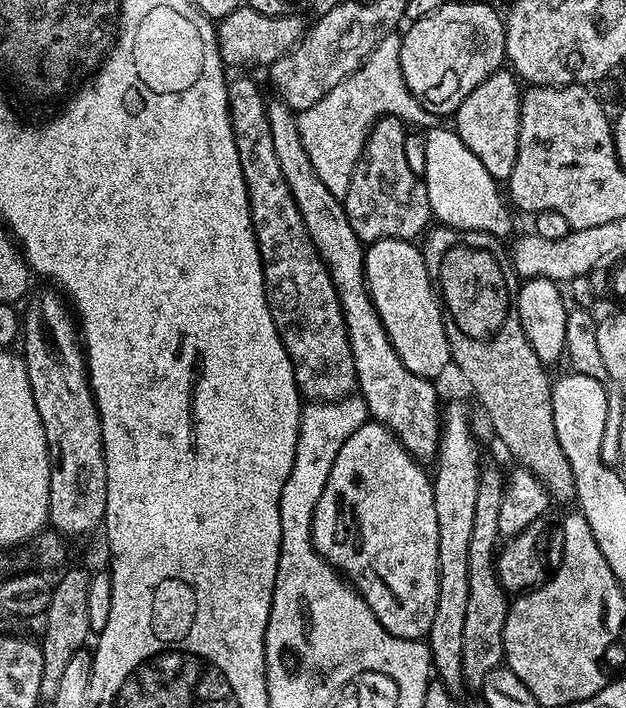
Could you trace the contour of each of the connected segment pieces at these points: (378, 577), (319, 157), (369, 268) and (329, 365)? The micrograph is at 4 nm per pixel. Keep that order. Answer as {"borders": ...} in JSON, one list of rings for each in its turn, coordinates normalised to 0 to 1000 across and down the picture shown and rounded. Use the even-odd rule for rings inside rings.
{"borders":[[[[589,596],[580,599],[553,624],[546,624],[546,636],[540,636],[540,647],[534,647],[534,658],[527,664],[527,675],[521,675],[521,686],[514,703],[508,703],[508,715],[498,733],[498,768],[522,797],[530,798],[545,814],[554,816],[575,843],[597,862],[604,879],[623,895],[650,904],[677,904],[687,890],[687,879],[693,879],[693,860],[700,857],[700,726],[693,720],[693,692],[690,672],[677,668],[679,657],[649,637],[628,610],[613,599]]],[[[626,45],[585,83],[565,105],[559,105],[521,138],[508,138],[502,150],[476,160],[476,189],[482,192],[482,206],[489,206],[489,219],[495,223],[508,251],[521,261],[527,274],[548,278],[559,268],[559,251],[569,232],[581,216],[581,203],[609,164],[634,164],[653,177],[666,175],[671,184],[698,179],[700,165],[684,158],[655,133],[649,110],[642,110],[642,59],[641,47]]],[[[605,339],[586,346],[581,359],[581,395],[588,400],[594,429],[604,438],[604,449],[610,452],[610,460],[629,494],[636,494],[636,506],[642,506],[642,517],[649,517],[649,523],[661,528],[685,534],[698,534],[719,520],[722,501],[703,442],[703,425],[693,397],[684,388],[684,371],[677,367],[676,355],[657,339]]],[[[377,113],[364,119],[364,154],[371,157],[374,201],[380,206],[380,229],[387,229],[387,251],[393,257],[403,323],[412,342],[415,363],[422,371],[422,414],[438,460],[457,489],[457,500],[470,517],[473,545],[481,561],[492,568],[535,568],[550,565],[570,552],[565,506],[556,482],[550,438],[524,377],[514,370],[489,319],[482,302],[450,251],[450,234],[444,234],[444,218],[438,218],[438,199],[431,189],[425,136],[403,113]]]]}

